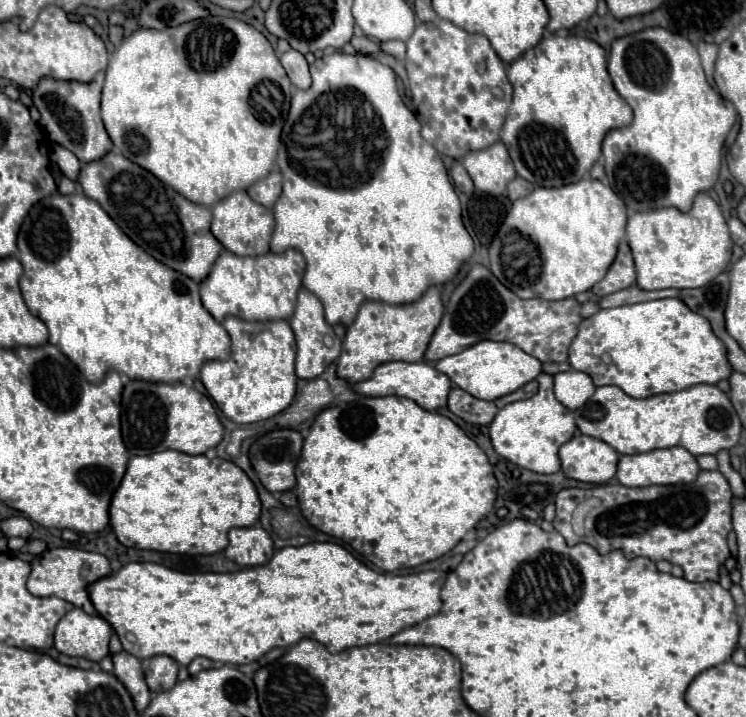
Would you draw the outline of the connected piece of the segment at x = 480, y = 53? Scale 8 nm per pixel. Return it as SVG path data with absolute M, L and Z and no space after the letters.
M438 19L432 23L420 23L412 37L406 41L406 61L404 61L410 93L414 101L416 117L422 125L422 137L434 145L442 155L452 159L462 159L468 151L490 147L500 139L500 129L512 99L512 87L506 79L504 63L492 49L484 35L468 33L450 21Z

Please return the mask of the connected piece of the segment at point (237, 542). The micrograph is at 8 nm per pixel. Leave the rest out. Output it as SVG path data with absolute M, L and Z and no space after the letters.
M244 527L244 529L232 529L228 533L230 545L226 547L226 557L232 559L238 565L254 567L254 565L266 565L274 555L274 545L270 535L260 527Z

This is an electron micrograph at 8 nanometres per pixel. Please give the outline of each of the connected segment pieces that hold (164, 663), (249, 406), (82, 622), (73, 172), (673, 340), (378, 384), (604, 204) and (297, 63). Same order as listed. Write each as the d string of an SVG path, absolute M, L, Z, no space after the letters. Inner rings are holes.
M156 655L150 659L150 665L144 673L146 685L150 687L150 691L160 693L160 691L168 691L170 687L174 687L178 677L178 663L166 655Z
M228 317L222 325L232 337L234 355L228 361L208 361L202 367L200 379L211 400L228 419L240 425L264 421L284 411L296 395L298 379L294 373L296 341L290 323L248 323L238 317Z
M82 609L68 611L56 625L54 647L58 653L100 661L108 655L110 625L102 617L92 617Z
M56 145L54 151L52 151L52 161L60 167L60 171L62 171L68 179L72 179L72 181L76 183L78 171L82 169L82 163L76 159L76 155L74 155L72 151L68 151L68 149Z
M680 299L620 306L600 307L596 315L584 319L570 345L570 365L592 375L596 385L616 385L626 395L644 399L698 383L714 385L730 377L726 345L712 333L708 319L690 311ZM604 353L608 353L608 361L600 361Z
M406 361L382 363L374 371L374 375L370 379L354 385L354 389L358 393L362 393L362 395L368 395L368 397L384 397L384 395L408 397L408 399L416 401L422 409L440 409L440 407L446 407L450 387L452 387L452 381L448 379L448 375L440 373L434 365L430 365L426 361L418 361L418 363L406 363Z
M580 179L576 183L570 183L570 185L562 185L562 187L556 187L556 189L546 189L546 187L538 187L534 189L530 195L514 201L512 209L508 211L502 227L498 229L496 237L492 239L490 243L490 271L498 277L498 281L502 285L506 285L510 291L514 291L518 297L522 299L534 299L534 297L540 297L540 299L548 299L548 301L560 301L560 299L568 299L568 297L574 297L578 293L584 293L588 289L592 289L604 275L606 271L610 269L610 263L614 261L614 255L618 251L618 243L622 241L622 237L626 235L626 205L622 203L622 199L608 187L604 185L602 181L598 179Z
M290 49L280 57L282 67L286 69L290 81L298 87L298 89L308 89L310 87L310 71L308 71L308 63L304 59L302 53Z

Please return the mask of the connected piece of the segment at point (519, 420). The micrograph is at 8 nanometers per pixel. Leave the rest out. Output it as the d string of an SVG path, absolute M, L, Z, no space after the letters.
M542 373L538 377L538 383L540 389L534 397L508 403L498 411L498 415L490 423L490 439L496 453L512 461L514 465L536 473L556 473L560 471L558 449L574 437L576 423L574 413L554 397L554 377Z

